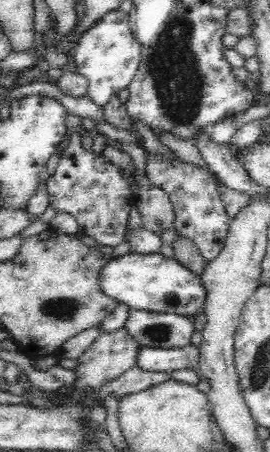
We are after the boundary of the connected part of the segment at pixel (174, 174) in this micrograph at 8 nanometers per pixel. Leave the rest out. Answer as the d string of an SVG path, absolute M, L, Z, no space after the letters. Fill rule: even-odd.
M146 153L143 171L153 186L163 189L168 194L175 215L172 227L179 236L191 239L207 262L212 261L221 252L232 221L221 200L219 186L223 182L208 167L183 162L179 157L167 161L159 153Z

